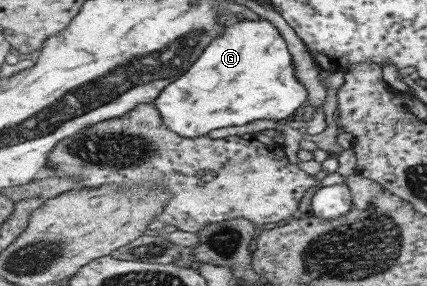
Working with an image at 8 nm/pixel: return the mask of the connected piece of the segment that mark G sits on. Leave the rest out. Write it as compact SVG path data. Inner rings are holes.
M259 17L256 20L238 18L237 21L230 23L225 33L212 41L185 75L161 91L161 95L154 103L161 113L165 127L189 139L195 139L215 129L249 125L259 119L282 122L291 117L305 101L307 101L307 89L295 77L293 57L287 49L283 35L273 23Z

